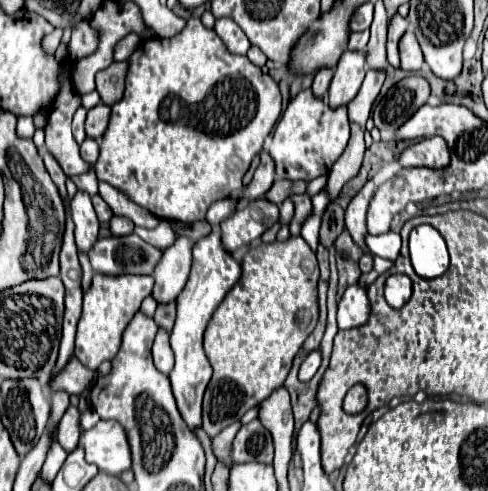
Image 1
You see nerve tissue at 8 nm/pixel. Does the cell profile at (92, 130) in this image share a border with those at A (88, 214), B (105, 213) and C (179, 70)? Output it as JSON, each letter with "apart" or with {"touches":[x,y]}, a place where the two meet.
{"A":"apart","B":"apart","C":{"touches":[107,124]}}

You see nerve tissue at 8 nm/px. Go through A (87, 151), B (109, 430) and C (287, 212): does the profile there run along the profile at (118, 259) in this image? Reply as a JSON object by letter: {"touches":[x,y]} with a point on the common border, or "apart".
{"A":"apart","B":"apart","C":"apart"}

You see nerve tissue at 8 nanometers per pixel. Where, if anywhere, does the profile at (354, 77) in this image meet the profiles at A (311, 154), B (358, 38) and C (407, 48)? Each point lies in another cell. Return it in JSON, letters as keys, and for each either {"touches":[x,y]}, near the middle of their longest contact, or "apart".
{"A":{"touches":[333,108]},"B":{"touches":[355,50]},"C":"apart"}

